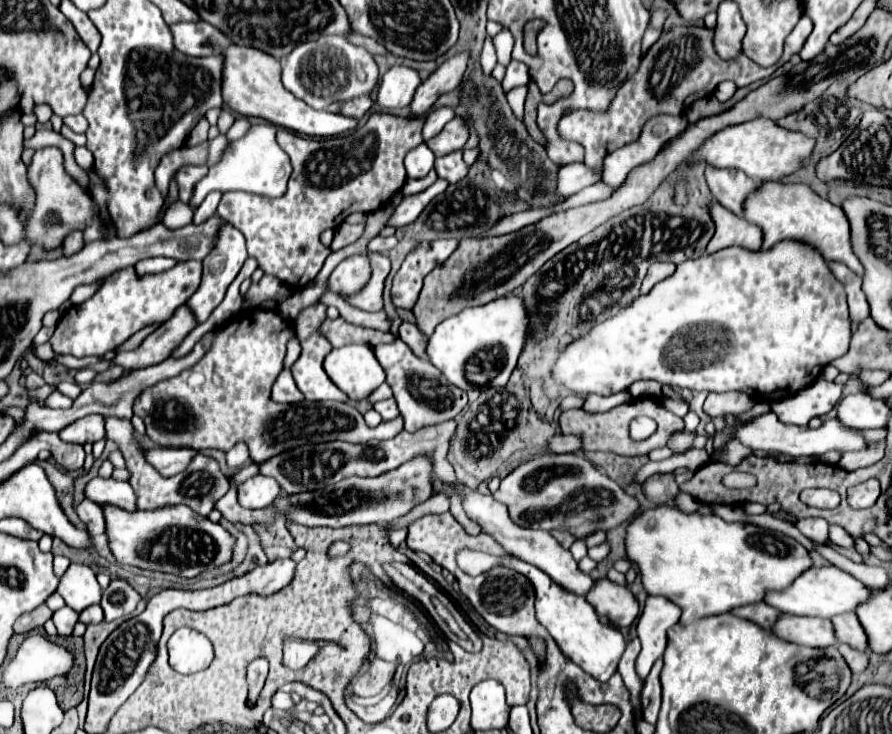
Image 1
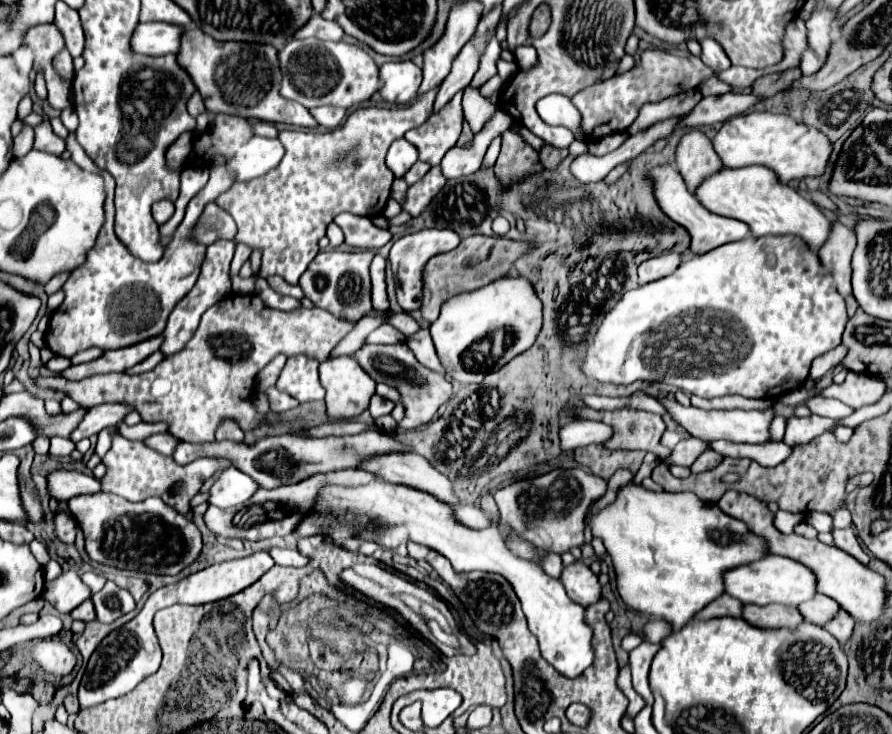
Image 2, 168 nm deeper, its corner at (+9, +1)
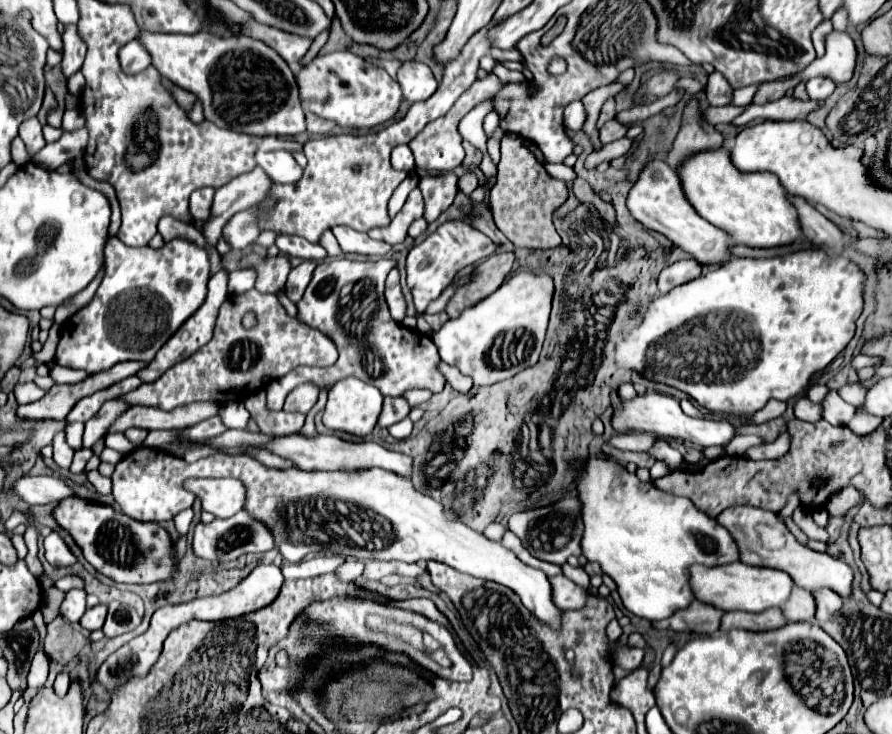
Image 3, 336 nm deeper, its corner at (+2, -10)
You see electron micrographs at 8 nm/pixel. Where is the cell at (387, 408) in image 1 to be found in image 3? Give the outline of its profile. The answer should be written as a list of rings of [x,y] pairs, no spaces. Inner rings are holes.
[[[387,397],[383,401],[383,411],[379,415],[379,425],[381,427],[389,427],[393,423],[399,423],[401,419],[405,419],[409,415],[411,407],[407,405],[407,401],[403,397]]]

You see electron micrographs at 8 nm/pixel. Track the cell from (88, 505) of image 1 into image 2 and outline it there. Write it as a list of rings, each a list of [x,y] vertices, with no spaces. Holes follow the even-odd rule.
[[[58,512],[54,516],[54,532],[56,532],[56,538],[64,544],[74,544],[74,536],[76,536],[76,528],[78,524],[66,516],[64,512]]]

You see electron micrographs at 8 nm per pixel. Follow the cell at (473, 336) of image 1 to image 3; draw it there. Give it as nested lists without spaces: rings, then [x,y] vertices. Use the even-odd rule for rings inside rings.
[[[515,273],[495,293],[491,293],[491,297],[485,297],[471,309],[463,311],[457,319],[449,319],[437,333],[431,335],[431,339],[445,363],[457,367],[463,375],[469,375],[475,385],[493,385],[537,363],[549,323],[551,297],[553,279],[549,275]],[[497,337],[509,339],[505,345],[507,349],[497,351],[499,363],[495,367],[489,359],[489,351]]]

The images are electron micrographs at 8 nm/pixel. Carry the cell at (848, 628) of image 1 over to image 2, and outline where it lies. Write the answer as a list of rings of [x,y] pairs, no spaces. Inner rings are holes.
[[[814,594],[814,598],[808,600],[808,602],[802,602],[798,606],[798,610],[800,610],[800,614],[804,616],[806,622],[824,626],[838,612],[838,604],[824,594]]]

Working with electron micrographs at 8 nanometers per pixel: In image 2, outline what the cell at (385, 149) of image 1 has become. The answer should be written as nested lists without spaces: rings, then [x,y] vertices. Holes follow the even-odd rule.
[[[438,88],[418,94],[412,104],[404,108],[384,110],[384,108],[362,108],[352,112],[340,128],[328,132],[308,132],[308,130],[282,130],[280,142],[286,148],[282,162],[268,174],[254,178],[250,182],[236,182],[228,192],[224,192],[216,202],[230,212],[238,226],[236,242],[246,242],[248,246],[262,248],[260,276],[282,276],[288,284],[298,284],[306,266],[318,254],[318,240],[326,234],[326,226],[336,214],[350,212],[356,216],[378,216],[384,212],[386,200],[390,198],[390,186],[394,180],[392,170],[386,166],[384,156],[396,138],[402,138],[408,130],[420,126],[432,114],[434,98]]]

